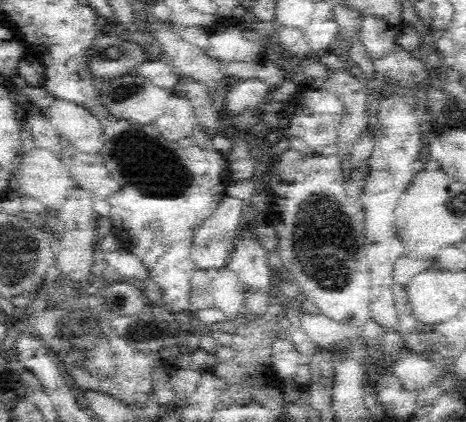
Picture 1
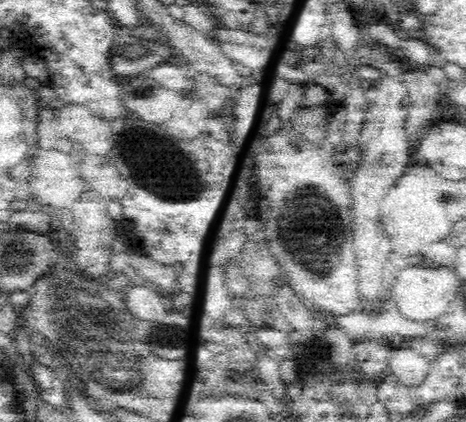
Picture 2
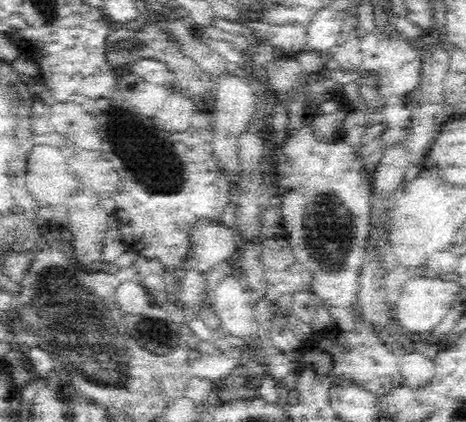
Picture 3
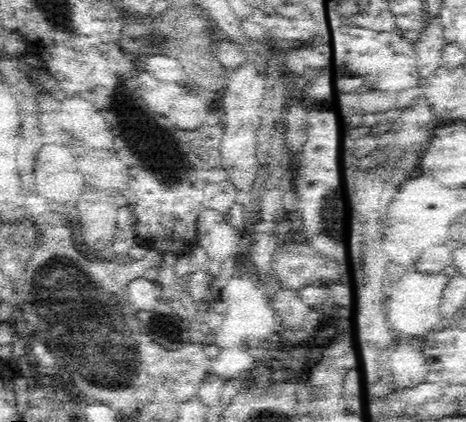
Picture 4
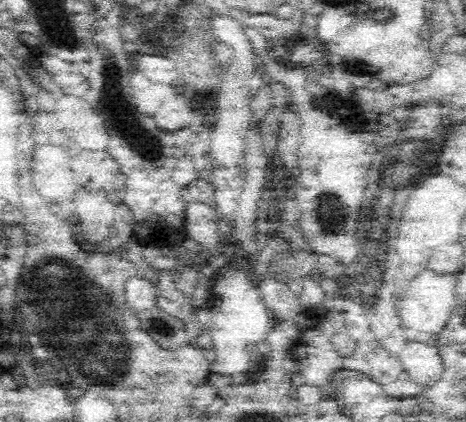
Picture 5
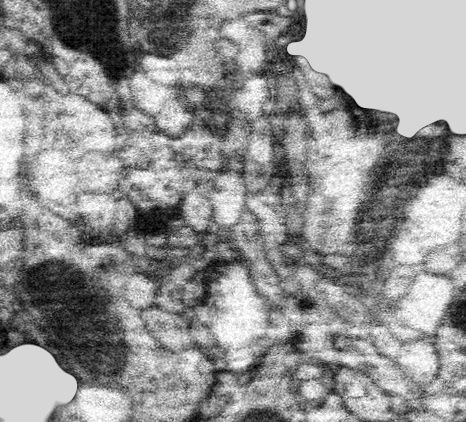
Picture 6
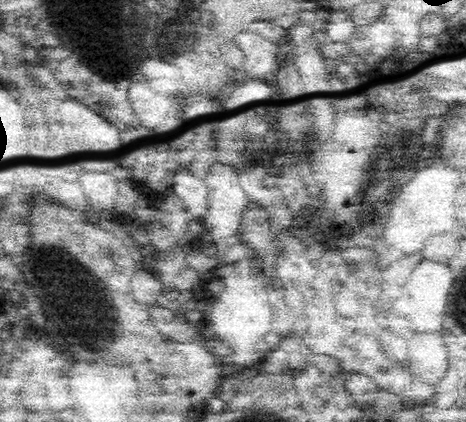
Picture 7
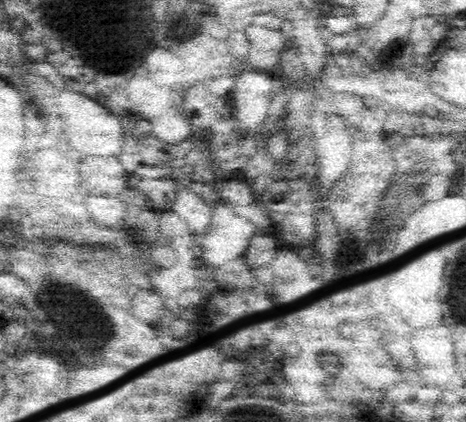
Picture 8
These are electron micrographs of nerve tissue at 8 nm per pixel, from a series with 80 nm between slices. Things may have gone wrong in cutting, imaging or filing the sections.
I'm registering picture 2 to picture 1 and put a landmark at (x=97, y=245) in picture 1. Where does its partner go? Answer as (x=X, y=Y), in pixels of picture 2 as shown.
(x=108, y=249)

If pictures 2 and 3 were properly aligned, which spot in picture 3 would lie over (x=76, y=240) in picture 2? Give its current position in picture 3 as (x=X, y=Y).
(x=69, y=240)

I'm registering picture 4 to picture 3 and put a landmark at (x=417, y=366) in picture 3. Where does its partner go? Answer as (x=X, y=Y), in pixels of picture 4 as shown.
(x=406, y=365)

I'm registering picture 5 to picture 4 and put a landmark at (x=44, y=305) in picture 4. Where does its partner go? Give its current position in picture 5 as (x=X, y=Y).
(x=39, y=306)

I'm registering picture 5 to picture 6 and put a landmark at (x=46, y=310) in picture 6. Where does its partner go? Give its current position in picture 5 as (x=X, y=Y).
(x=48, y=309)

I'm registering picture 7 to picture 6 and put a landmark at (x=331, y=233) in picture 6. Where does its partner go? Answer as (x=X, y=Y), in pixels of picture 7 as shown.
(x=331, y=218)

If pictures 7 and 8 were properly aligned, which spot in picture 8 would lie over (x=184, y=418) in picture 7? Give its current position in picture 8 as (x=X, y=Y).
(x=177, y=402)

